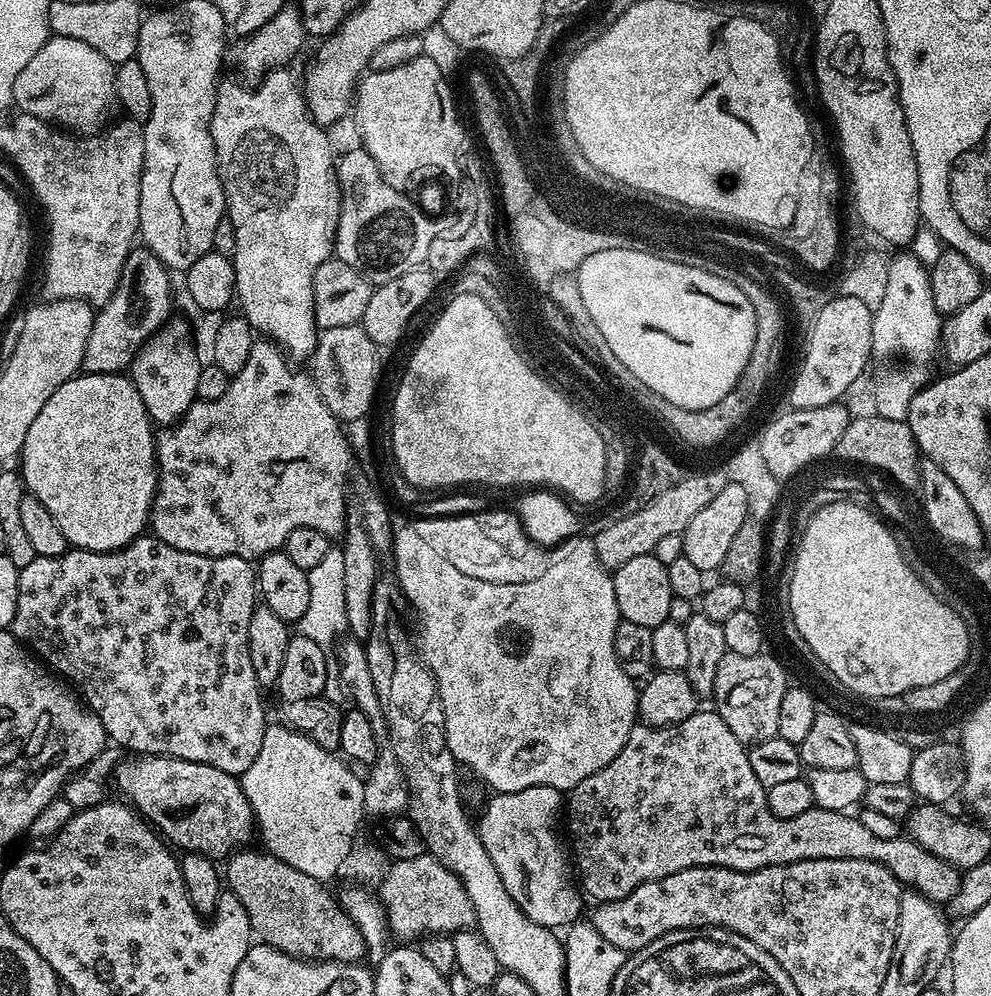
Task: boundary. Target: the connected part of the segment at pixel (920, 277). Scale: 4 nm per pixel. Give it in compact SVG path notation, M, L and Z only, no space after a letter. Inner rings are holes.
M893 255L889 259L886 294L872 314L872 351L879 356L905 356L908 360L928 360L937 355L942 313L934 306L929 269L914 255Z

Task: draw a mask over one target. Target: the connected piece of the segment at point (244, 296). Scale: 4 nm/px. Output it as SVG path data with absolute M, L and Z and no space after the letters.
M287 67L273 68L267 76L259 81L257 88L243 88L240 84L235 84L227 78L219 81L216 90L216 105L212 115L212 141L216 151L216 165L220 171L220 181L224 191L224 206L226 209L226 219L232 223L234 230L234 254L232 265L236 275L236 295L235 299L240 300L239 311L245 320L252 325L253 329L261 337L275 342L279 348L293 361L307 361L316 348L316 337L318 329L314 318L314 274L322 262L333 259L336 246L336 227L338 226L338 214L340 213L340 184L336 181L336 161L337 157L332 156L332 144L328 141L328 136L323 127L313 120L308 112L308 106L304 102L303 91L298 87L298 80L288 73Z

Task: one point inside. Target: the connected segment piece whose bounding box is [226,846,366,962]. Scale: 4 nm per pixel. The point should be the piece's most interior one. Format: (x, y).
(297, 914)

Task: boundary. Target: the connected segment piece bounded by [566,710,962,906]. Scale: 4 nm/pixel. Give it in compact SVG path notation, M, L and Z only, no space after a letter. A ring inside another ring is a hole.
M697 710L693 716L686 718L681 724L667 724L664 728L652 728L649 724L637 722L630 730L630 738L626 738L626 746L622 746L622 750L618 750L615 758L606 762L606 766L602 766L602 770L598 770L598 774L590 774L590 778L582 778L582 782L578 782L578 786L571 788L566 800L566 832L570 837L570 852L574 857L575 867L578 869L579 883L587 895L589 892L593 896L593 901L603 902L626 898L626 894L630 894L630 890L634 890L646 882L666 878L666 874L678 874L678 870L687 868L729 868L730 870L753 872L766 866L782 866L790 862L802 862L814 858L862 858L870 862L878 862L882 866L886 866L886 870L890 870L890 874L894 874L894 878L898 878L901 885L919 892L927 900L932 900L941 906L947 905L954 894L958 894L958 886L962 877L961 869L930 854L911 838L905 838L903 835L898 838L874 838L874 833L866 830L866 826L862 826L862 822L855 815L848 812L822 810L815 806L806 810L806 814L798 814L798 818L775 816L768 805L768 790L762 786L762 782L758 782L754 769L750 766L746 745L738 738L734 738L734 734L730 734L730 726L726 726L726 722L722 722L722 718L716 711L704 711Z

